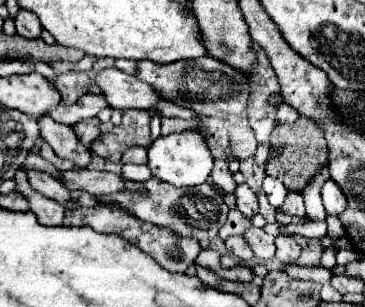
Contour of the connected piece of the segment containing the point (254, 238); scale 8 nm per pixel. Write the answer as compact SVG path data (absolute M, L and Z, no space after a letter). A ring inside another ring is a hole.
M249 227L247 233L243 235L247 239L247 243L251 245L255 257L259 259L273 259L275 257L275 245L273 245L273 237L267 235L263 229L257 227Z

